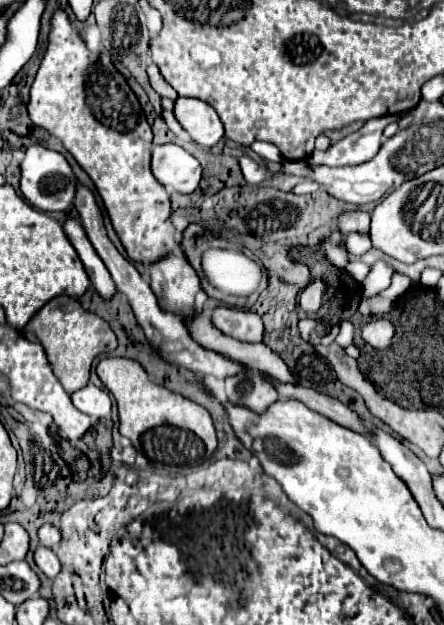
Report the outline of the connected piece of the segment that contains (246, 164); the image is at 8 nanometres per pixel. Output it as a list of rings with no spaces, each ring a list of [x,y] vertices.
[[[241,156],[239,164],[241,164],[241,170],[243,170],[243,176],[245,176],[247,184],[261,184],[261,182],[265,182],[265,180],[269,180],[273,176],[269,170],[265,170],[263,166],[259,166],[249,156]]]

